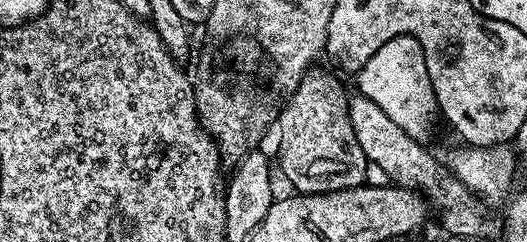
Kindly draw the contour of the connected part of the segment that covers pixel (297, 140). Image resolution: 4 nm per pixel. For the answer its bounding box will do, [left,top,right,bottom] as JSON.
[275,70,371,195]

